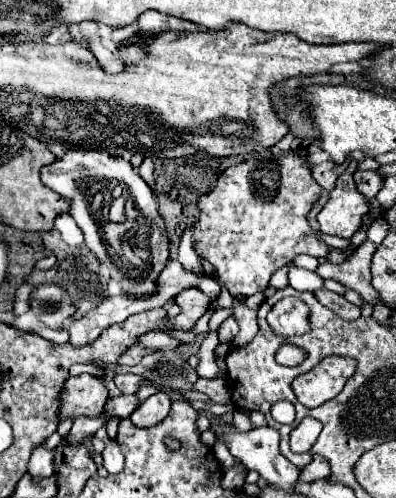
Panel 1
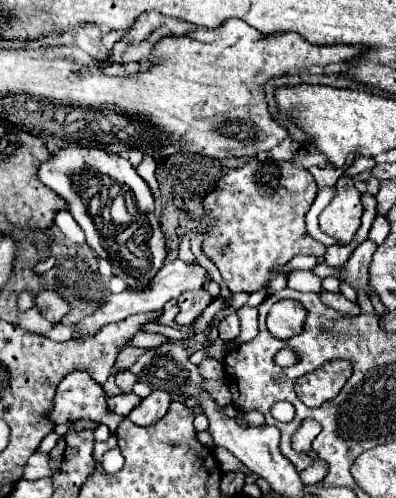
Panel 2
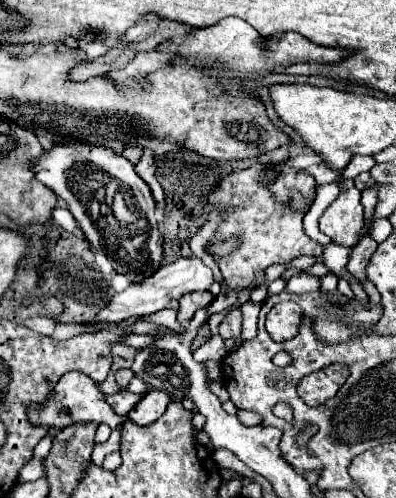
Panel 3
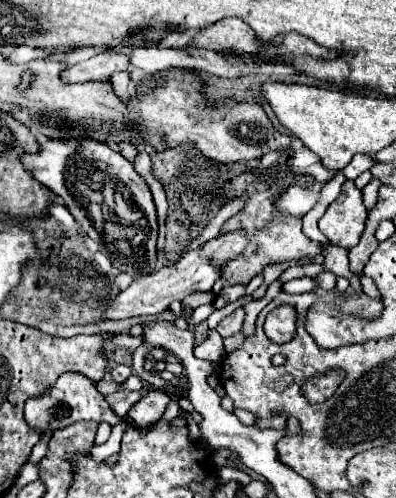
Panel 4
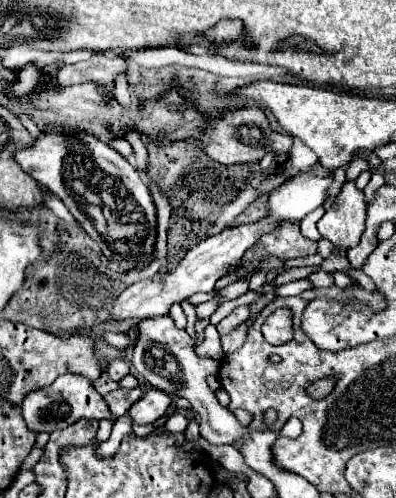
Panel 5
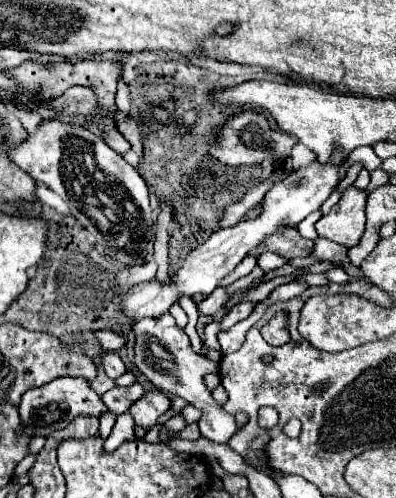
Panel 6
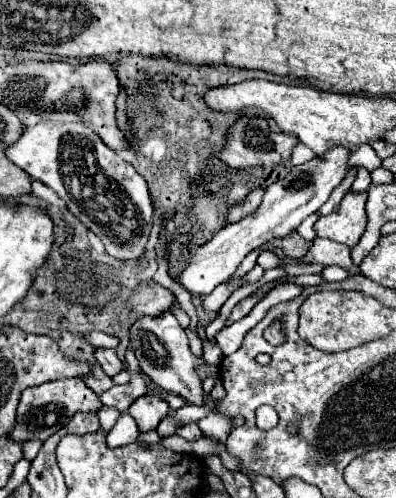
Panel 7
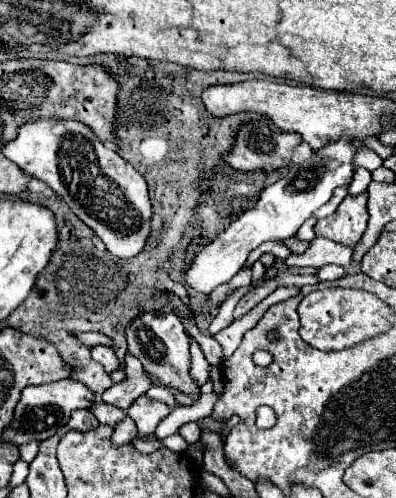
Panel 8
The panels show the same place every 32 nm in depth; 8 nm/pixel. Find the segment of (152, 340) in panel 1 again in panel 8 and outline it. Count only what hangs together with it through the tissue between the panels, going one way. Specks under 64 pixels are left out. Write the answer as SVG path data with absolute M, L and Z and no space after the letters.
M88 332L88 334L80 334L80 336L76 336L80 342L84 342L86 346L98 346L98 344L102 344L102 346L114 346L114 342L112 342L112 338L108 338L108 336L104 336L104 334L98 334L98 332Z

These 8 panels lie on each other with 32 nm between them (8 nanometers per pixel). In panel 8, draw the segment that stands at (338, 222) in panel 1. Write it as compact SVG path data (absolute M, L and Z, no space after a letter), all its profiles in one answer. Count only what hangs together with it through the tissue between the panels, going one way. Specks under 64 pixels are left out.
M366 192L358 196L348 194L332 216L320 218L316 222L314 226L316 236L324 236L324 238L330 238L334 242L354 248L366 230L366 222L368 222L366 200L368 200Z

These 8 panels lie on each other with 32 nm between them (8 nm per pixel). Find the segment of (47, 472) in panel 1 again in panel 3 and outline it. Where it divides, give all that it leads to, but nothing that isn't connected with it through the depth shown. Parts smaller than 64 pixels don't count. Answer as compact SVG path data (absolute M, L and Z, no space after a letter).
M32 456L32 458L28 460L28 464L22 468L18 482L30 482L30 480L38 480L38 478L46 476L46 468L44 468L42 462L44 462L44 458Z

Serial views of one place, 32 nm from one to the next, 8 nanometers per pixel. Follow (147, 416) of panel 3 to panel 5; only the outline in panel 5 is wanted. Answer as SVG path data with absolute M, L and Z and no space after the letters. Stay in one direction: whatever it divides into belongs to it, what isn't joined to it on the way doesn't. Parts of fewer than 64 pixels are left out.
M150 388L142 400L138 400L132 408L130 408L130 418L134 420L134 424L140 424L140 426L148 426L148 424L154 424L156 420L160 420L168 406L170 406L170 396L156 390L156 388Z

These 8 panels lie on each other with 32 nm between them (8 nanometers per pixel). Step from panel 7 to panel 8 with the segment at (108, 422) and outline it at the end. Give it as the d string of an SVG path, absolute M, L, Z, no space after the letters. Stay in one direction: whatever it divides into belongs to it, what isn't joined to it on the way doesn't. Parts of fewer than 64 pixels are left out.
M98 402L98 408L92 408L92 414L104 424L104 426L114 426L116 422L120 422L126 412L116 408L116 406L110 406L110 404L104 404L104 402Z

